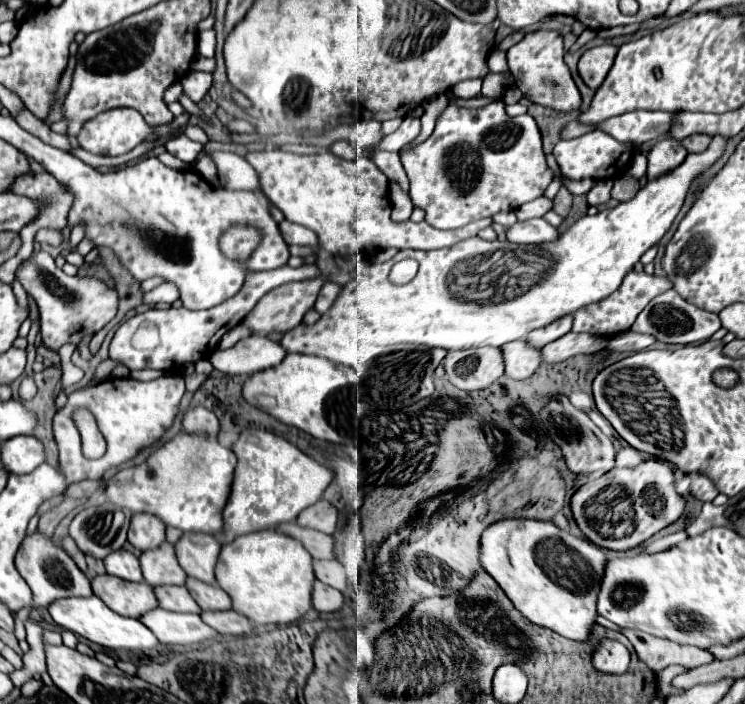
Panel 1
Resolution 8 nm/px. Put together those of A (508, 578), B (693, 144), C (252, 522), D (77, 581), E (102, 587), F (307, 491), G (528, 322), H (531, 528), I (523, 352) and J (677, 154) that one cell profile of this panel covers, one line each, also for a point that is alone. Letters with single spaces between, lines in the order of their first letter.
A H
B
C F
D
E
G
I
J

